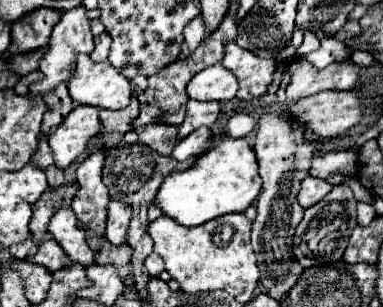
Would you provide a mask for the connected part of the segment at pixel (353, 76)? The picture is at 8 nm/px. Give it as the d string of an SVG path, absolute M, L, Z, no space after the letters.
M302 57L292 65L292 79L288 85L288 101L298 101L302 97L314 95L323 90L352 90L358 81L360 65L352 61L330 63L324 69L316 69L302 61Z

